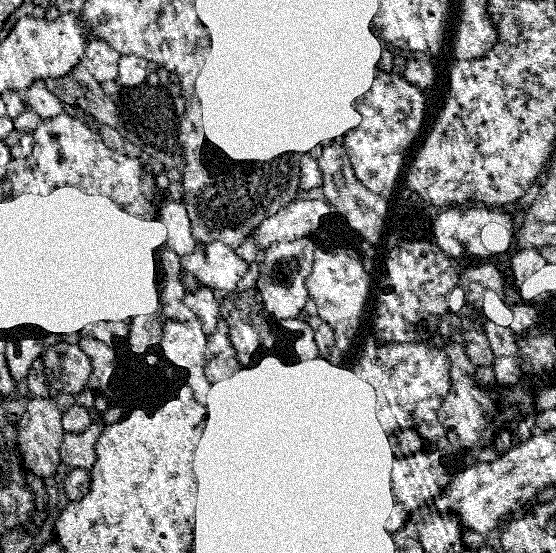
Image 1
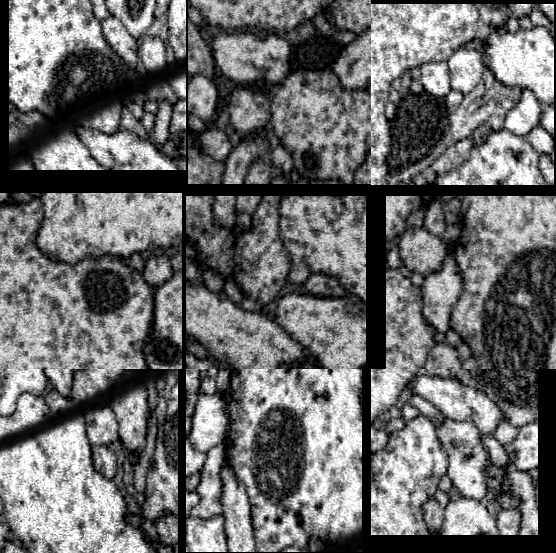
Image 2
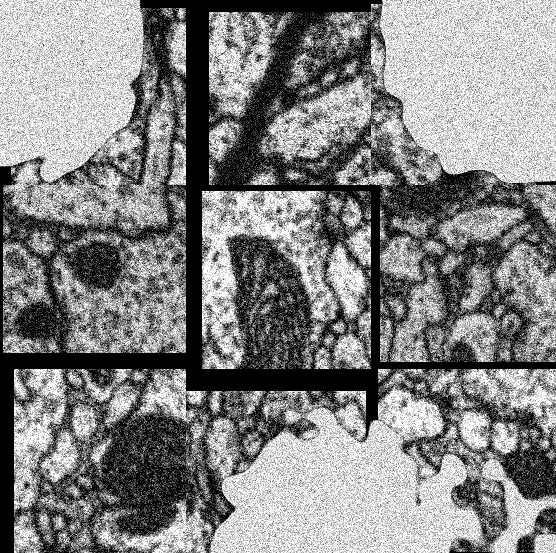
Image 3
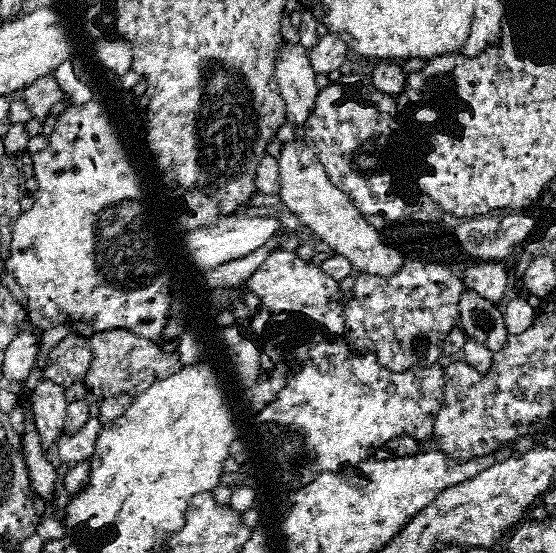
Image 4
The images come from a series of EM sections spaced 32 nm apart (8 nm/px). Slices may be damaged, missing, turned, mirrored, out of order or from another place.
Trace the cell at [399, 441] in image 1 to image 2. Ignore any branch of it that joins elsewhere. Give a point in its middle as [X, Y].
[320, 286]

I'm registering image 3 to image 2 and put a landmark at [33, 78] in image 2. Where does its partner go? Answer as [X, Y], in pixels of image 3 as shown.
[227, 86]

